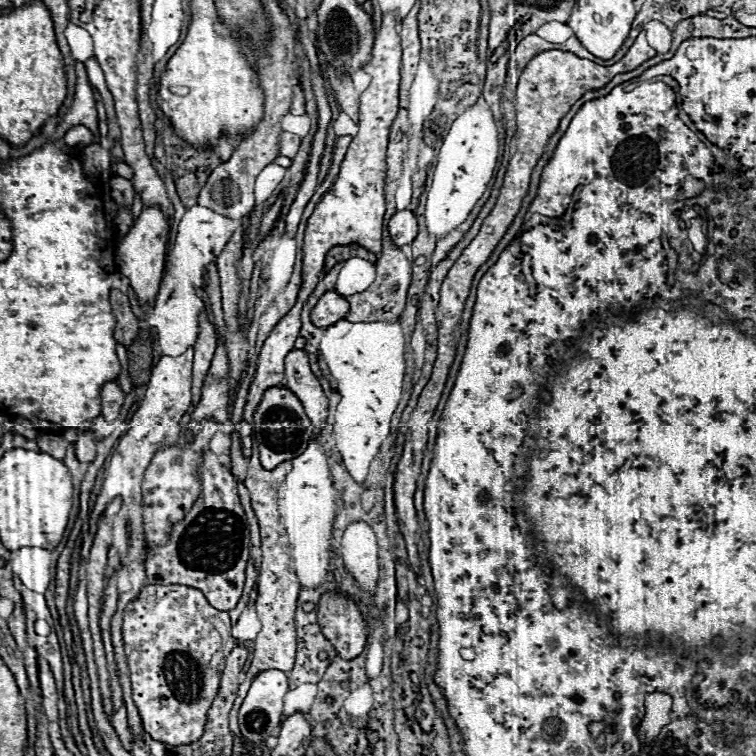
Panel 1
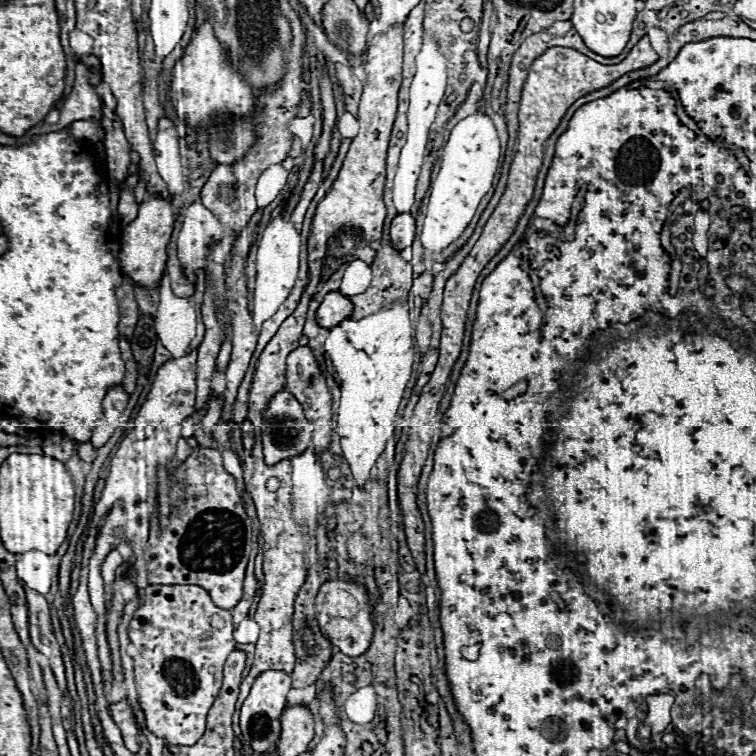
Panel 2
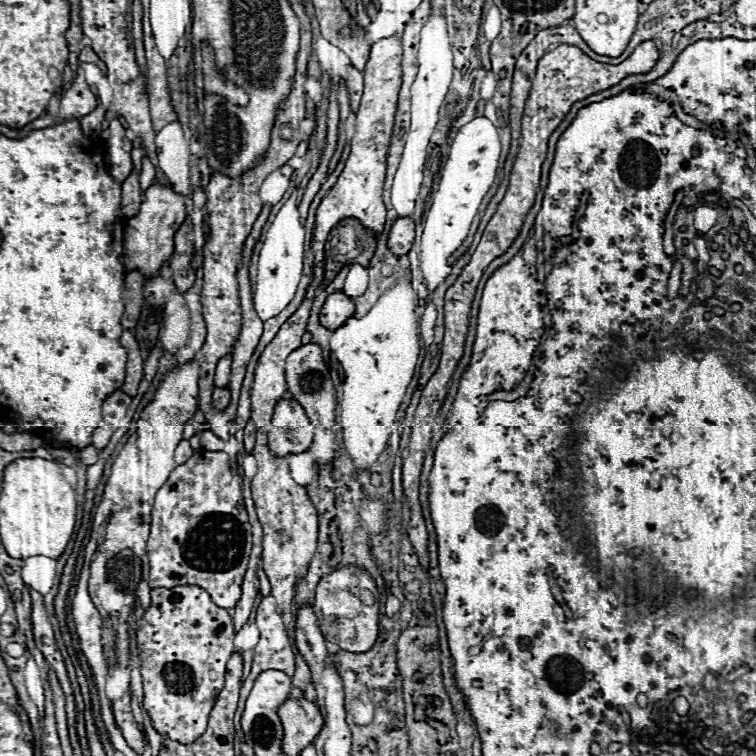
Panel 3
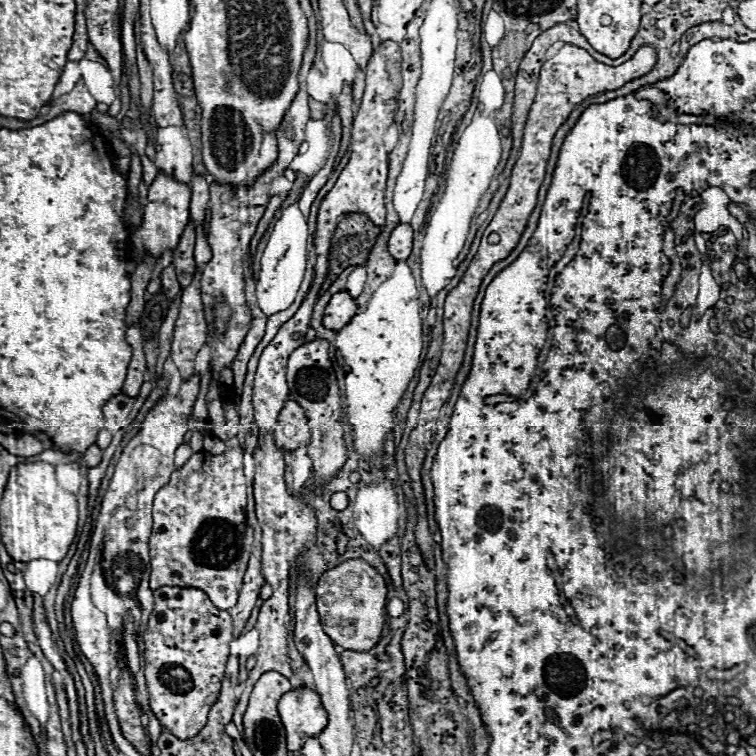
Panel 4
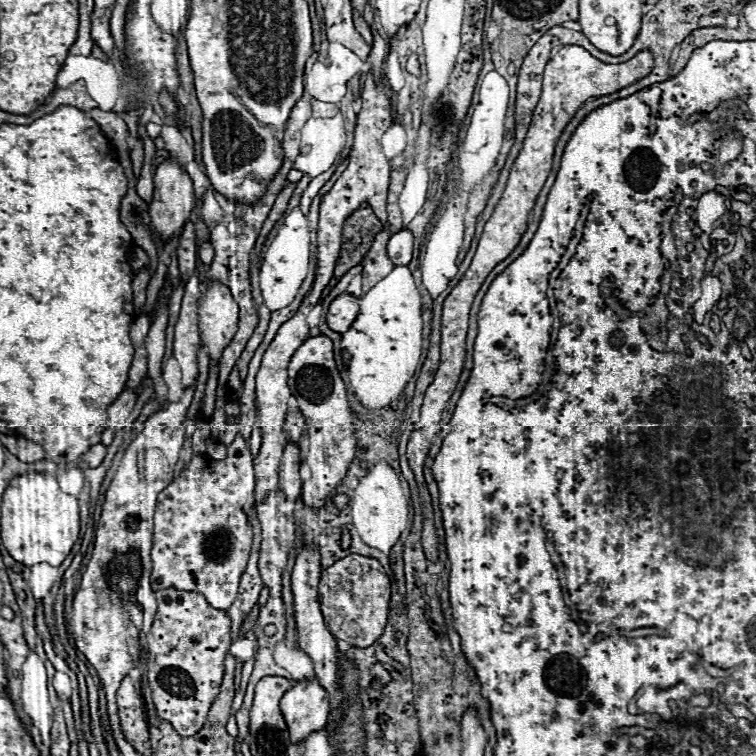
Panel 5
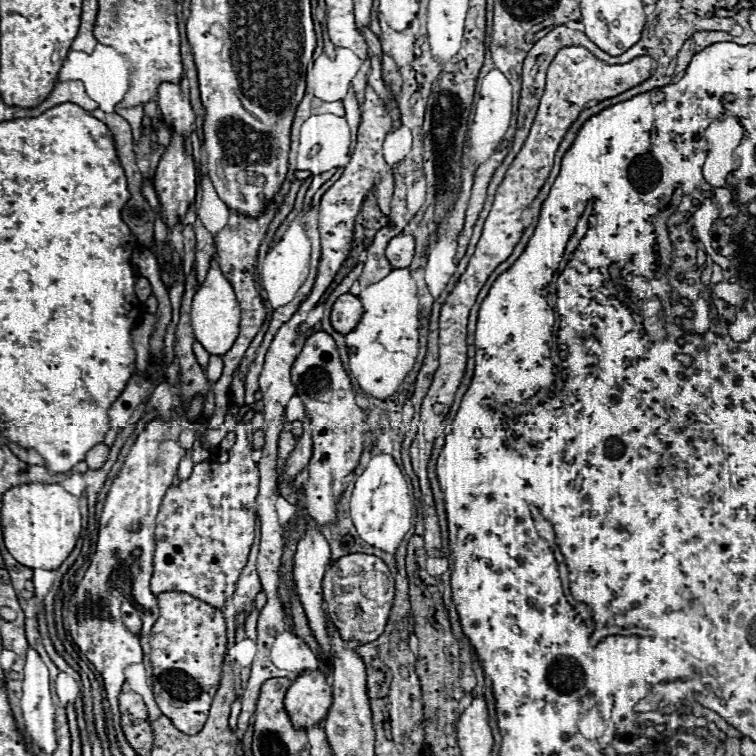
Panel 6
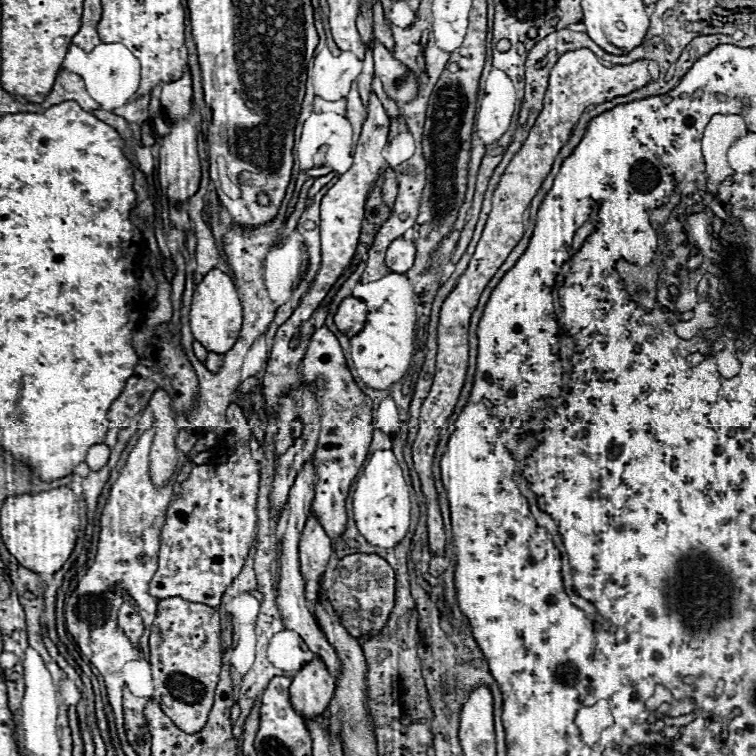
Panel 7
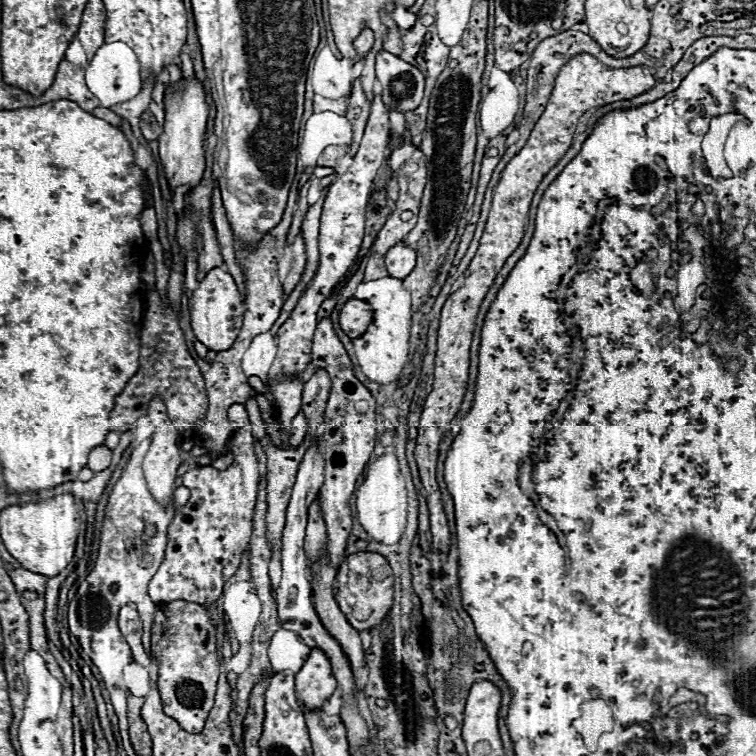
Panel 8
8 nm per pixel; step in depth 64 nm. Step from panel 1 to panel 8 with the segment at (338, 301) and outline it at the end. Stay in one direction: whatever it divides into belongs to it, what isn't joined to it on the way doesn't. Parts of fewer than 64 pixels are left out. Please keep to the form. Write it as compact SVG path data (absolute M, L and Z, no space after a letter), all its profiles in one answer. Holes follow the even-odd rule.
M350 298L342 306L338 322L340 322L340 328L346 332L346 336L358 338L368 328L368 322L372 322L372 310L364 300Z

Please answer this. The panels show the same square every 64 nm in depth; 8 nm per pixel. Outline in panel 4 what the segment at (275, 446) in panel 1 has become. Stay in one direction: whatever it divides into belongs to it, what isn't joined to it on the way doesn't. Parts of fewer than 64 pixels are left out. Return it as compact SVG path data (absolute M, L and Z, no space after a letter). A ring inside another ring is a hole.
M288 400L284 404L284 408L280 410L280 416L272 430L272 436L274 436L276 446L284 452L292 452L300 446L310 444L308 420L304 416L304 410L294 400Z

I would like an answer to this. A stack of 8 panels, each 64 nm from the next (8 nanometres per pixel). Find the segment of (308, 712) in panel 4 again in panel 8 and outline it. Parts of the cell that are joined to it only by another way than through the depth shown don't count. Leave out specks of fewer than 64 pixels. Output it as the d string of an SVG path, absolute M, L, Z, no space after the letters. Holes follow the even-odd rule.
M312 650L302 670L296 674L296 698L302 710L320 710L336 690L332 668L322 650Z

